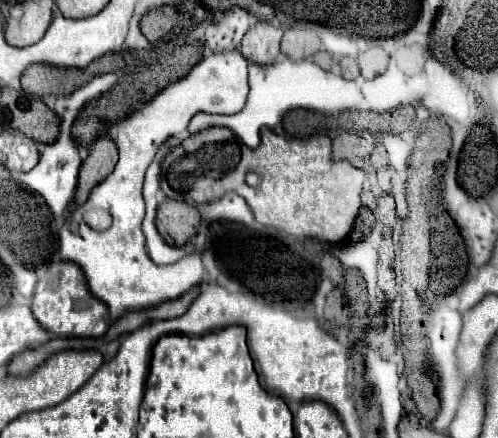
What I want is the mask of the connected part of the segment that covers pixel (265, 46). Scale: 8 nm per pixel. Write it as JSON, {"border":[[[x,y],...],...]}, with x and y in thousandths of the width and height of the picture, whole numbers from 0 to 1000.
{"border":[[[516,50],[488,87],[484,123],[508,142],[508,146],[548,146],[560,132],[560,96],[564,96],[568,68],[552,64],[532,50]]]}

